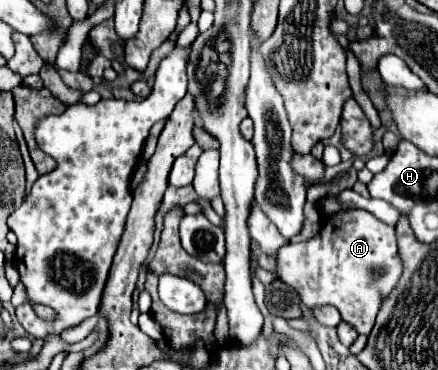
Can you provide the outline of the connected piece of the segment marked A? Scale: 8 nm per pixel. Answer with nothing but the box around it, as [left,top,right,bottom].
[275,209,401,335]

